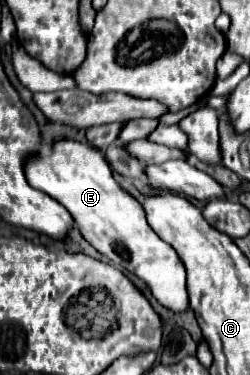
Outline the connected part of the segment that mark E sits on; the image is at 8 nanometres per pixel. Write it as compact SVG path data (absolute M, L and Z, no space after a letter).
M60 139L52 147L52 155L38 155L26 163L28 183L64 205L78 223L86 241L112 261L128 261L126 269L142 279L156 301L170 311L186 311L190 307L186 289L186 267L176 249L162 241L148 225L142 205L114 181L104 155L84 143Z

